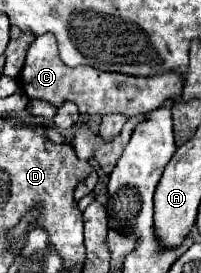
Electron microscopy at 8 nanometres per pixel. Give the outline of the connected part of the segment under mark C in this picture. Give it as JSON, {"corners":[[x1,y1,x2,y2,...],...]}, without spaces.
{"corners":[[52,33,36,37,28,47,20,73,20,85,30,99,44,99,56,107,64,101,74,101,80,113,122,113,126,117,152,113,156,107,162,107,166,101,178,101,182,95,182,75,178,71,164,71,152,77,134,77,124,73,106,73,90,65,80,65,74,69,66,67,58,55]]}

